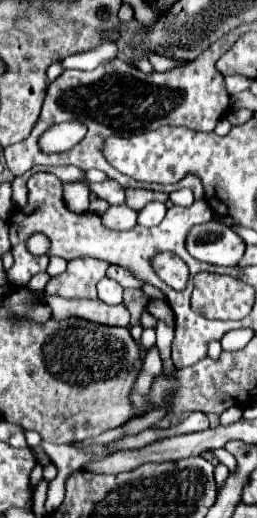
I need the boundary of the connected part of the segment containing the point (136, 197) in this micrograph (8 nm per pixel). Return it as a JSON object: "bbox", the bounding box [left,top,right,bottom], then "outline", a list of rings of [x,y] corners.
{"bbox":[126,188,168,210],"outline":[[[126,188],[126,204],[134,210],[140,210],[144,208],[148,202],[152,200],[160,200],[160,202],[166,202],[168,200],[168,194],[164,192],[154,192],[154,190],[136,190],[136,188]]]}

